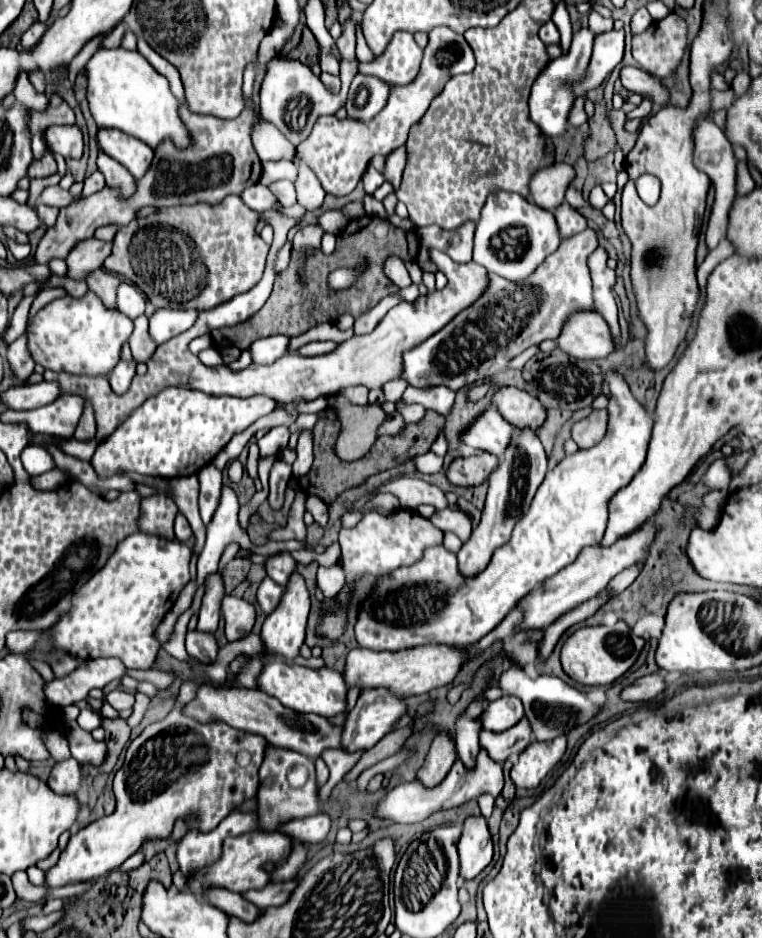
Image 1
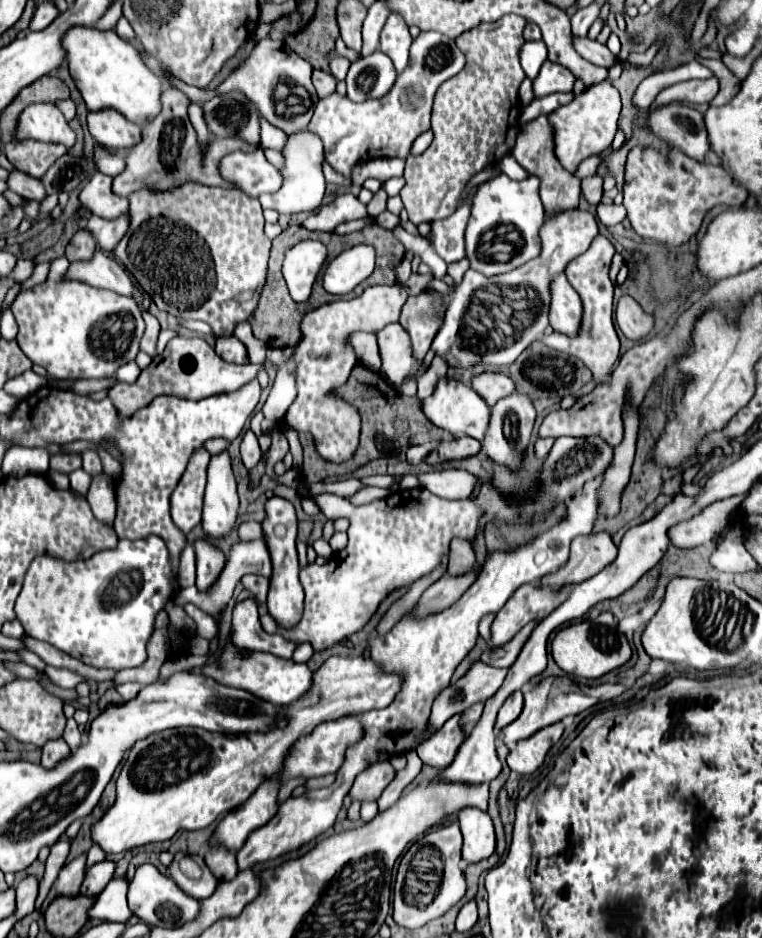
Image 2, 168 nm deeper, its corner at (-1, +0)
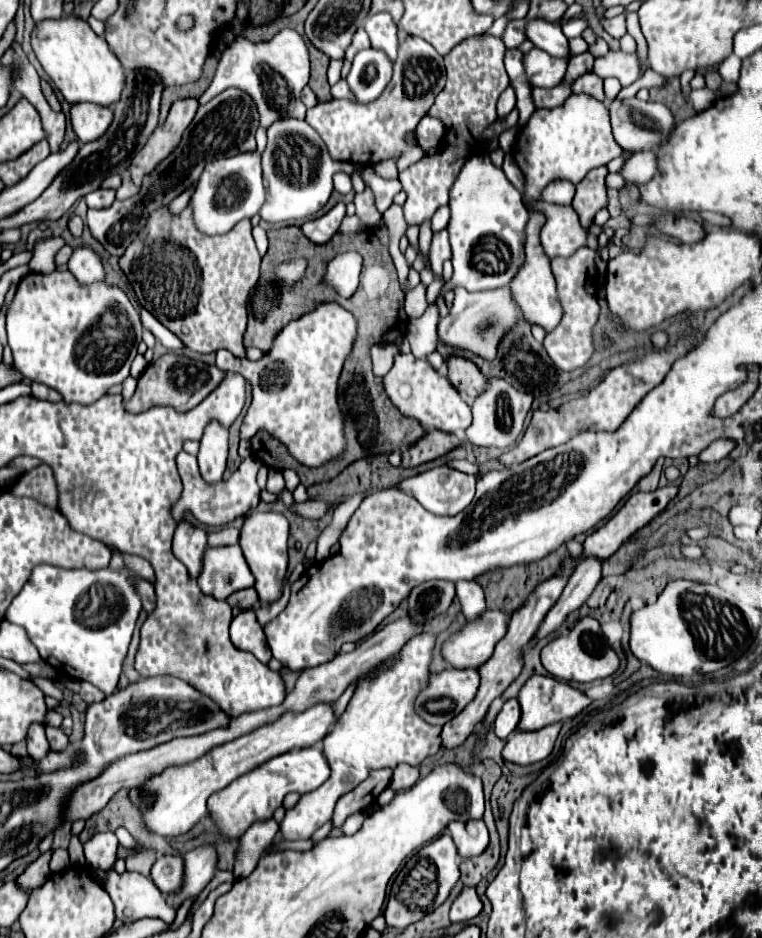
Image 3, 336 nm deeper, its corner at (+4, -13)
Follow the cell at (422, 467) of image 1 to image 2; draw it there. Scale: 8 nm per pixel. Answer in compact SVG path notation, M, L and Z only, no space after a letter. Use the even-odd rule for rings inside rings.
M374 475L371 477L364 477L361 482L367 486L376 486L381 488L387 488L394 481L394 476L391 475Z

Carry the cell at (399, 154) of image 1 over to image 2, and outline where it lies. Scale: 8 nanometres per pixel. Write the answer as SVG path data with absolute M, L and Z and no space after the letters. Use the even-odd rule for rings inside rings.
M431 129L429 131L425 131L423 135L419 135L417 137L417 141L413 143L413 149L411 149L411 155L419 155L419 153L423 153L429 145L431 145L431 139L433 139L433 135L431 135Z

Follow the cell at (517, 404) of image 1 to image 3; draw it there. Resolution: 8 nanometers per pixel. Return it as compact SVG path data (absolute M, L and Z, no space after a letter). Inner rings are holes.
M450 358L448 360L448 380L458 392L466 392L472 398L478 398L486 390L486 376L464 358Z

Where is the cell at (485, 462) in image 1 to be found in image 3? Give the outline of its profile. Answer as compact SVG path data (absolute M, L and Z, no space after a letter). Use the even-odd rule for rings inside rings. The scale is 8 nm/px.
M428 432L422 440L418 440L414 446L402 450L402 466L404 468L416 468L420 464L432 462L446 452L452 452L454 448L464 444L464 432L458 434L446 434L446 432Z

